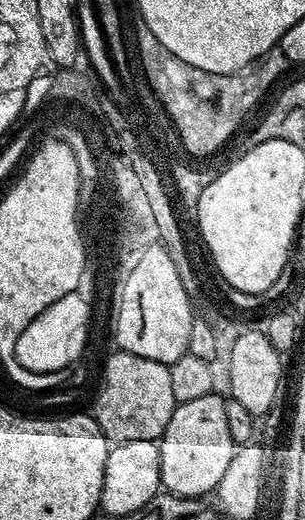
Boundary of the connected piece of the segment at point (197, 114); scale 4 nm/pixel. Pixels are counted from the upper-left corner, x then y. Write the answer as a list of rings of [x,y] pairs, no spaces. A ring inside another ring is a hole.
[[[148,31],[138,35],[137,53],[141,56],[141,73],[165,110],[168,124],[177,128],[175,136],[182,150],[193,157],[205,157],[223,148],[240,127],[241,120],[260,103],[261,96],[280,79],[287,66],[285,54],[276,48],[240,73],[203,71],[171,55],[171,51]]]

